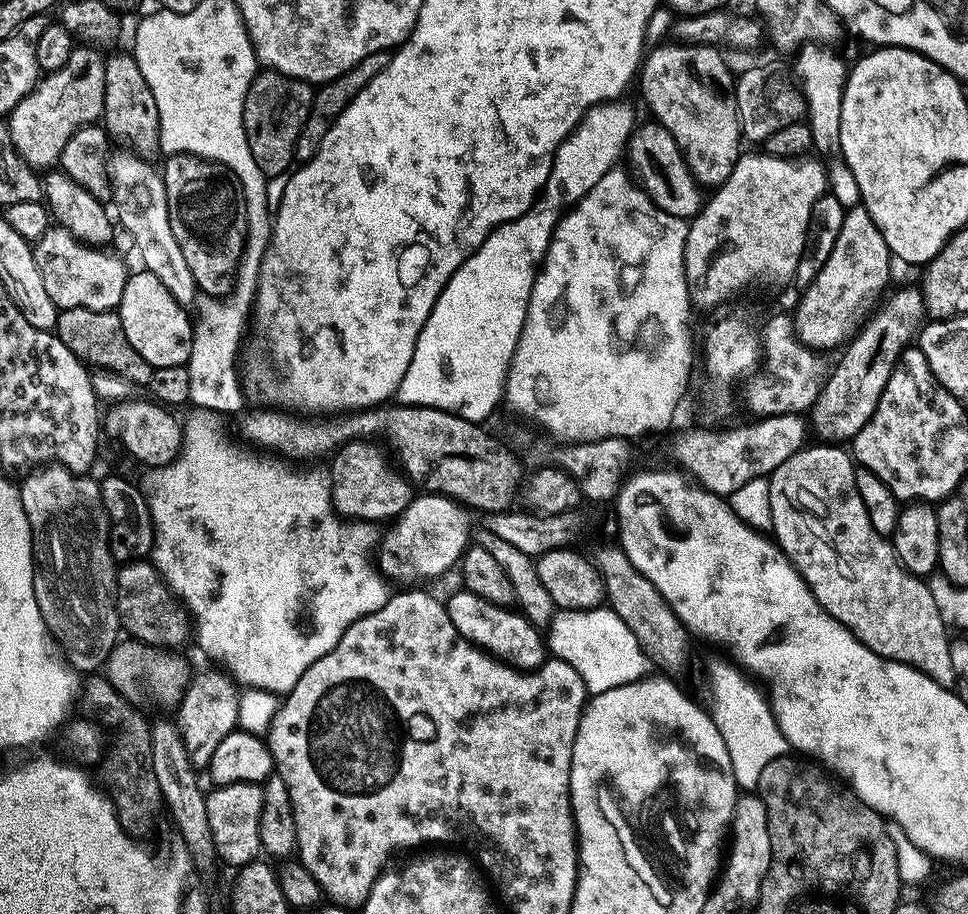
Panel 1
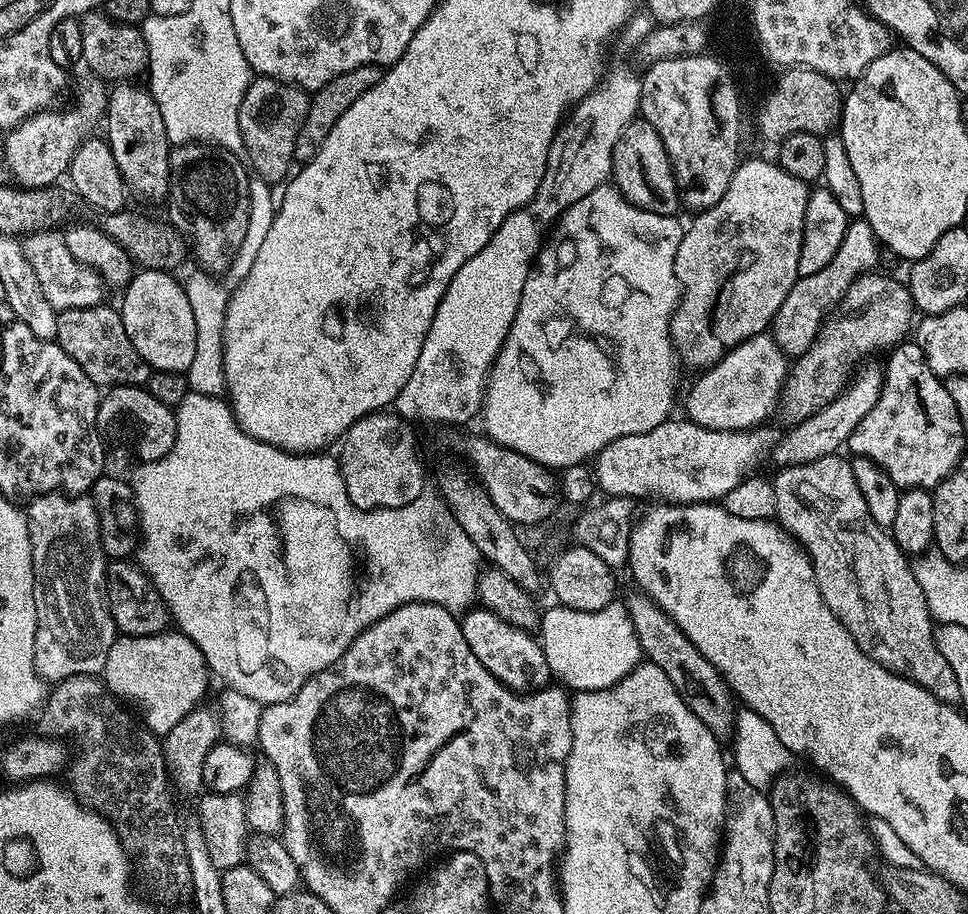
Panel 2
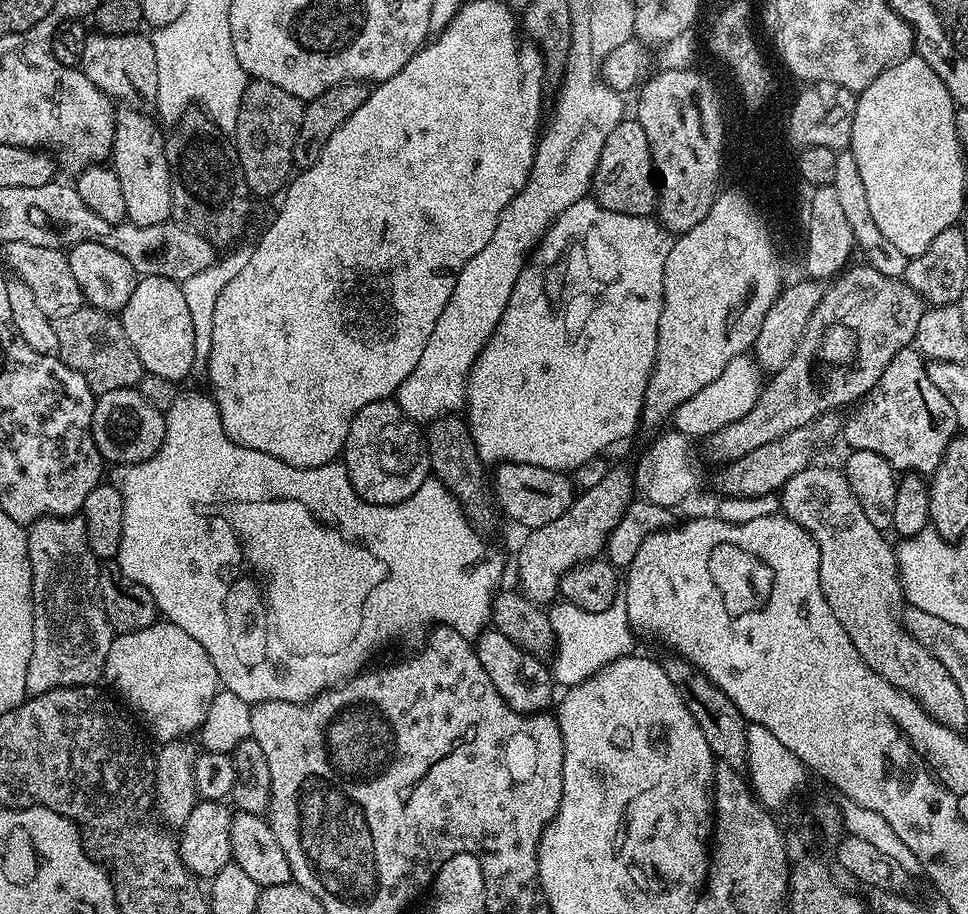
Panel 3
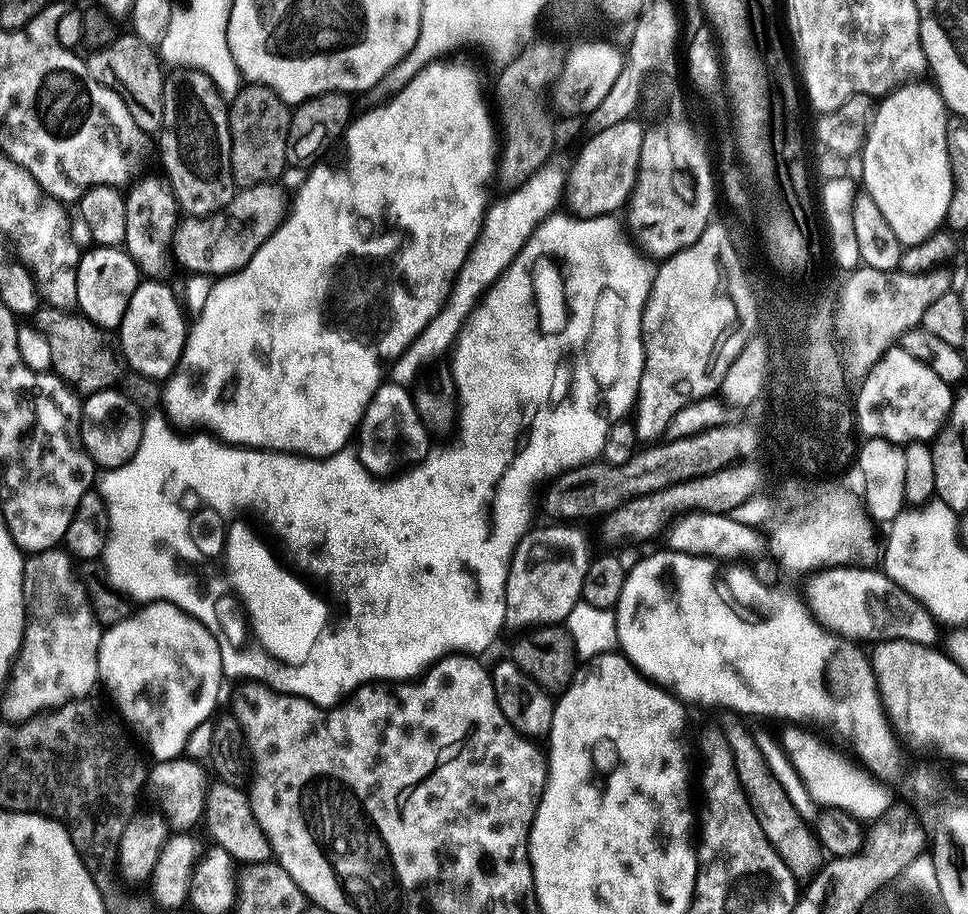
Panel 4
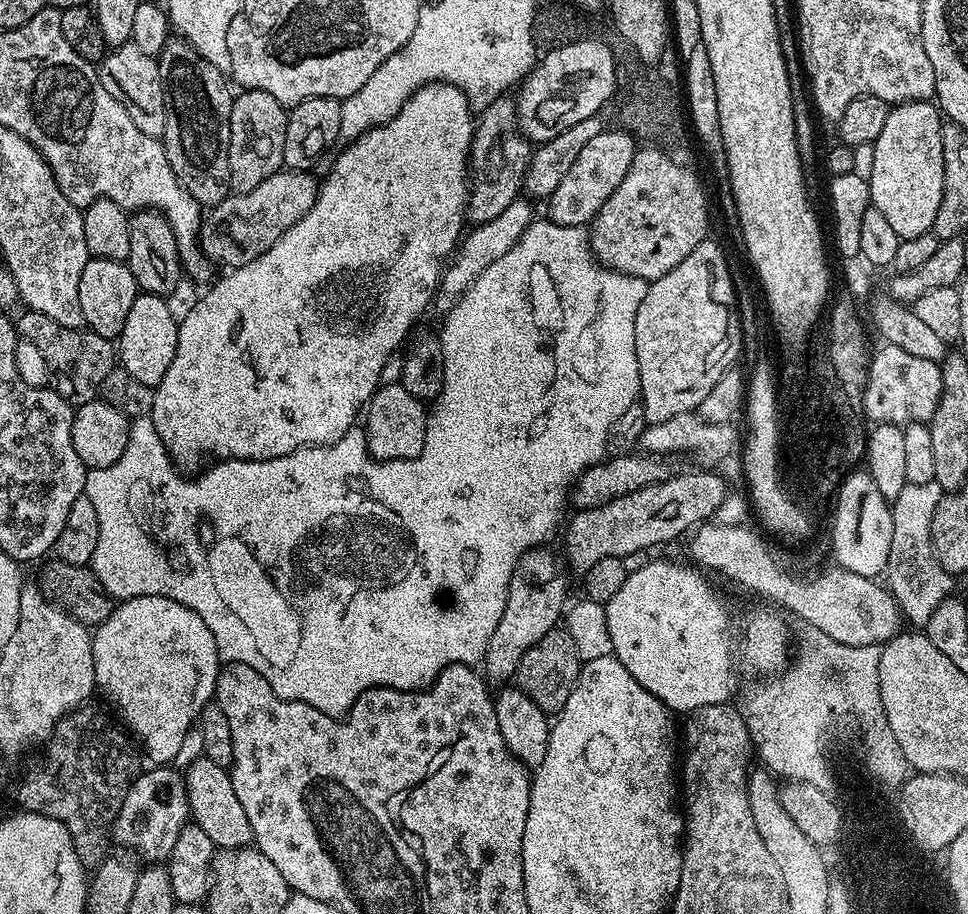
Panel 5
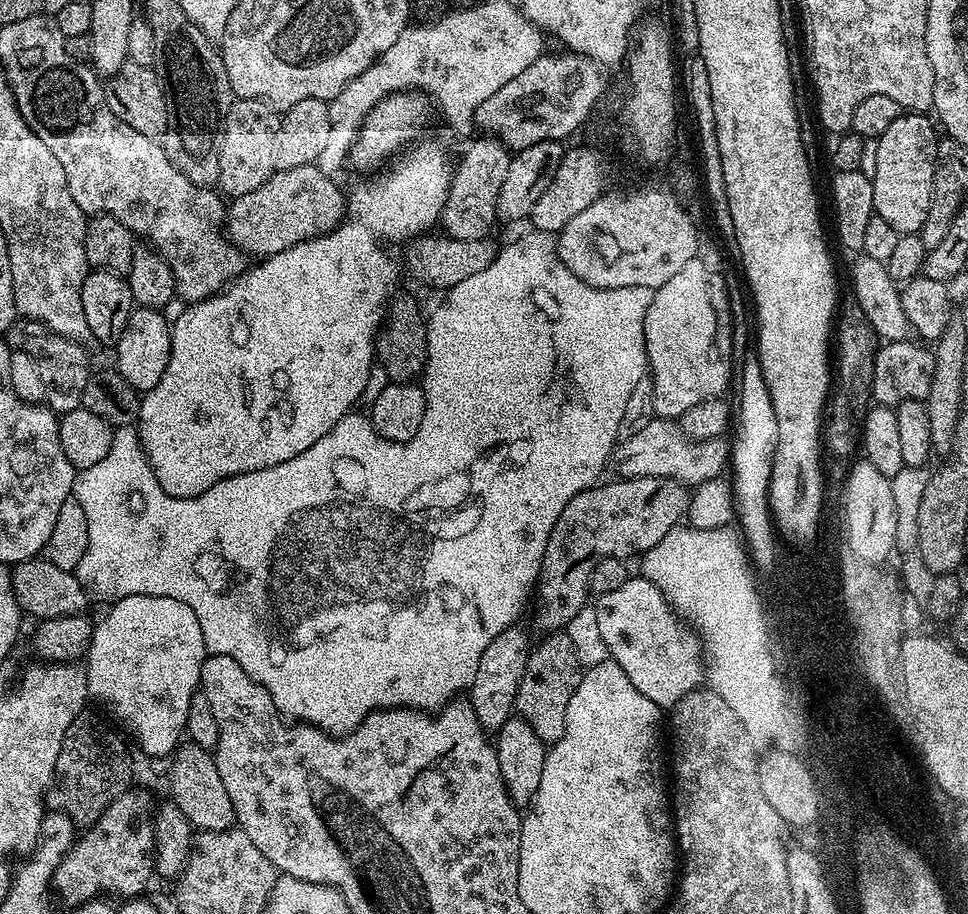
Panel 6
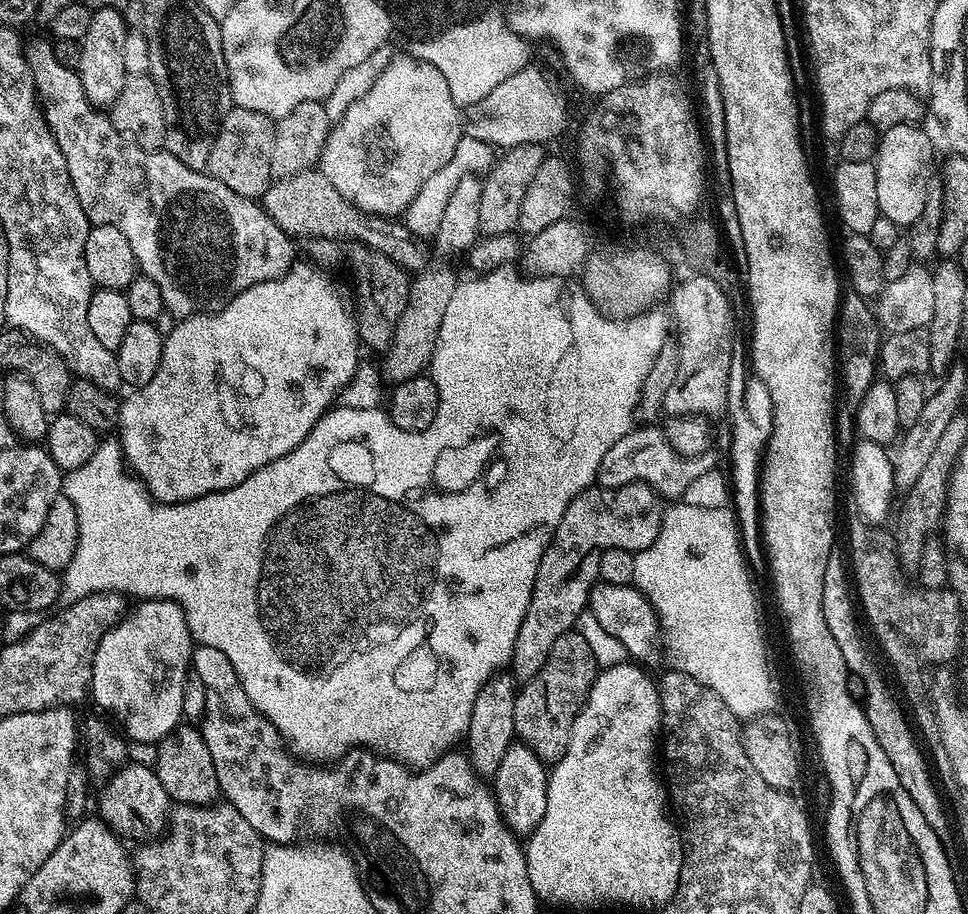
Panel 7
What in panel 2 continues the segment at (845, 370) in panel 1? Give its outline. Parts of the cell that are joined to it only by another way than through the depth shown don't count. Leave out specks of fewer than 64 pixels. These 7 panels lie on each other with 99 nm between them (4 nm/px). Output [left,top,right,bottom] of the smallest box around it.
[772,359,884,465]

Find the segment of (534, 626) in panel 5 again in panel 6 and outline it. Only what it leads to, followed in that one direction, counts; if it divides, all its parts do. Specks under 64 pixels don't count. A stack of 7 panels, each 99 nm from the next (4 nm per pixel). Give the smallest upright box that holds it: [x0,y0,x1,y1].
[470,626,529,734]

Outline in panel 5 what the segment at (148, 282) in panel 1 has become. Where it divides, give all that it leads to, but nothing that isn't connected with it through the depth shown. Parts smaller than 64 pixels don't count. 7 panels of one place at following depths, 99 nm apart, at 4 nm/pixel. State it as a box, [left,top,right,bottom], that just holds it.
[118,295,178,389]

